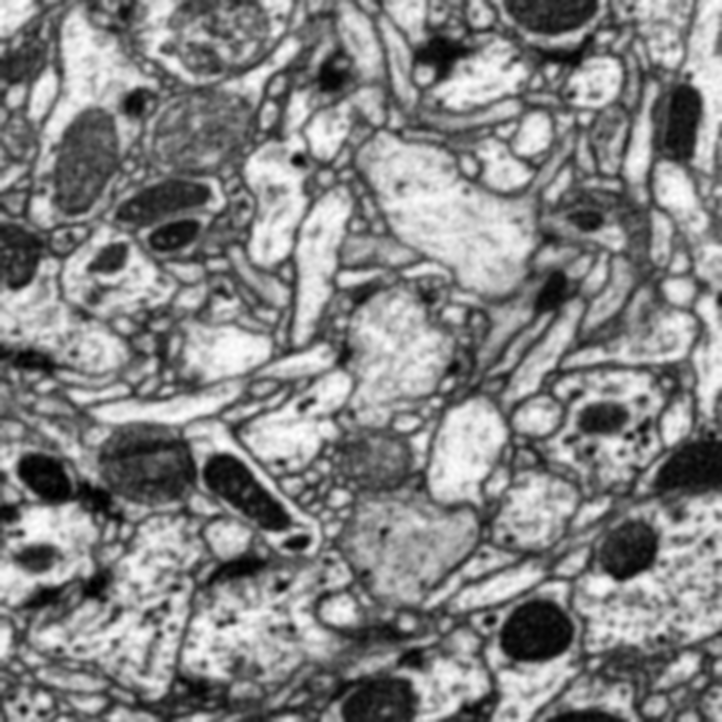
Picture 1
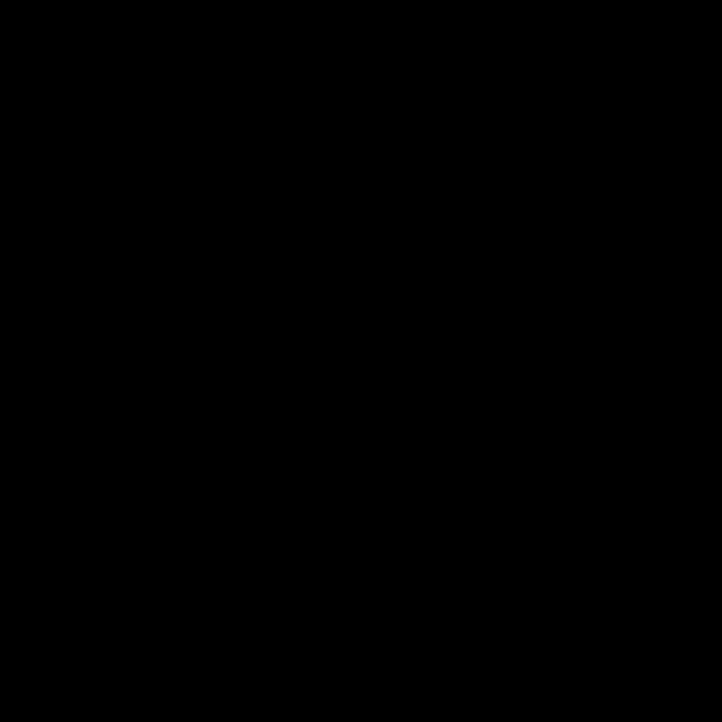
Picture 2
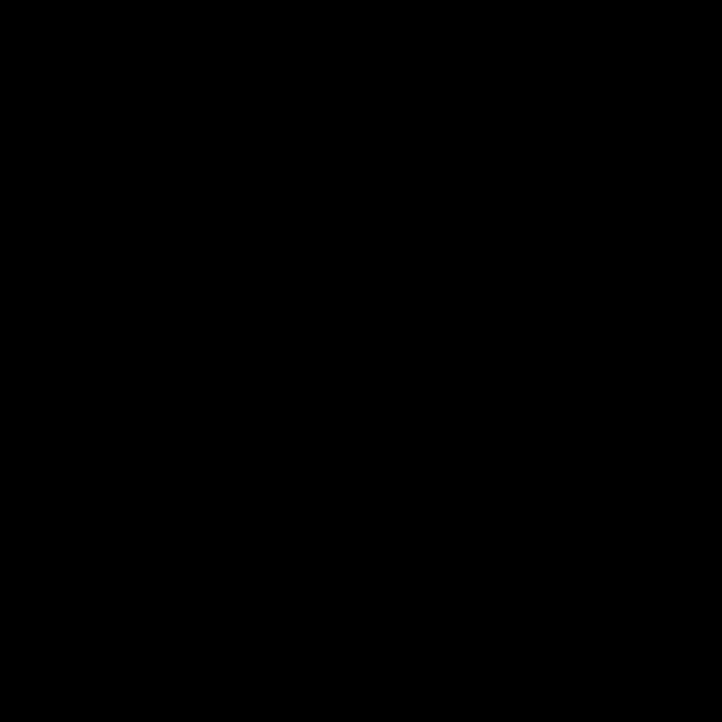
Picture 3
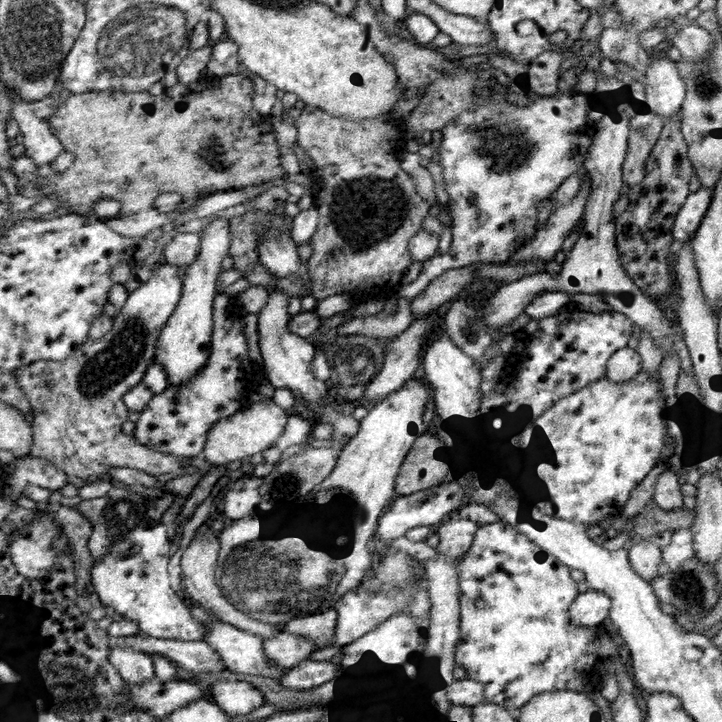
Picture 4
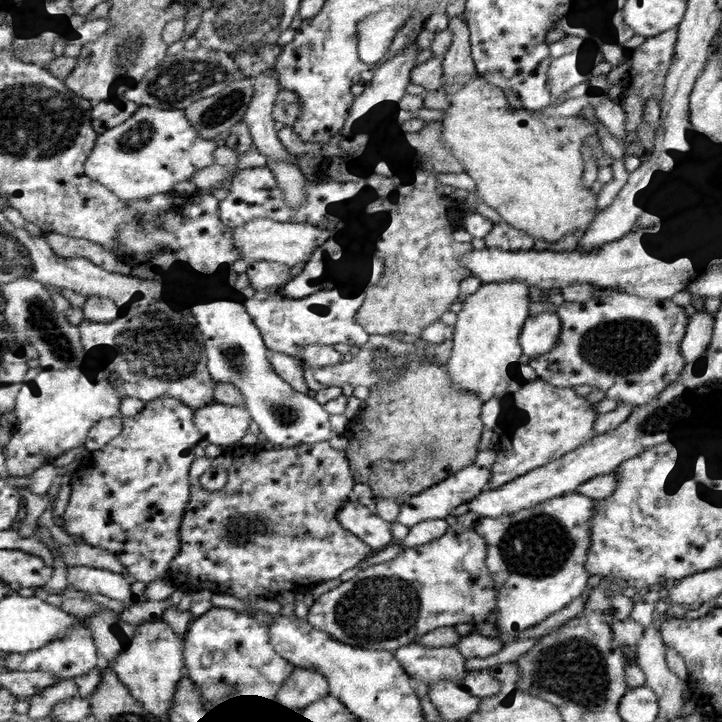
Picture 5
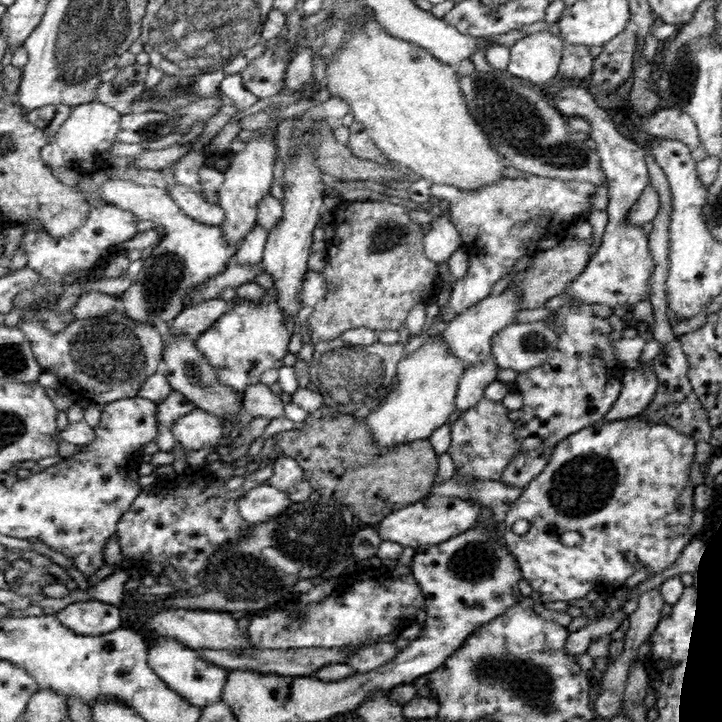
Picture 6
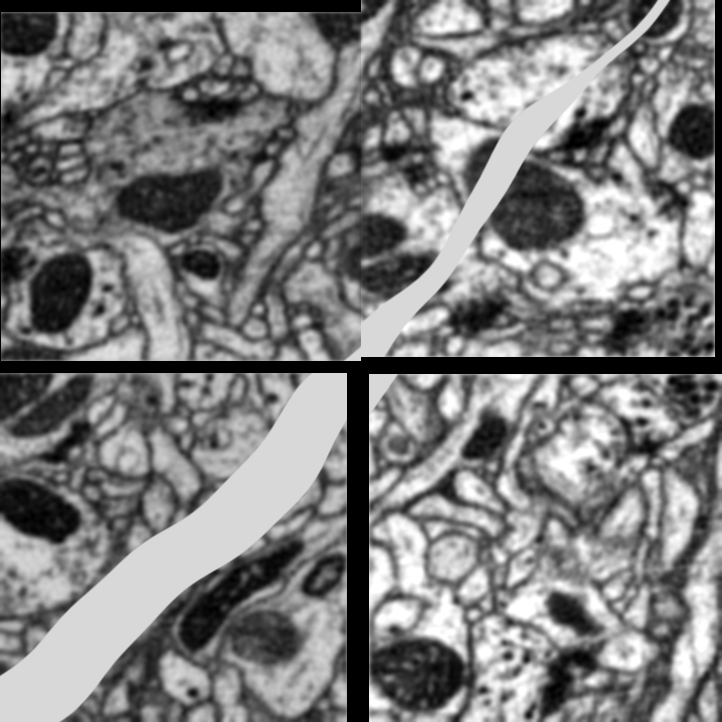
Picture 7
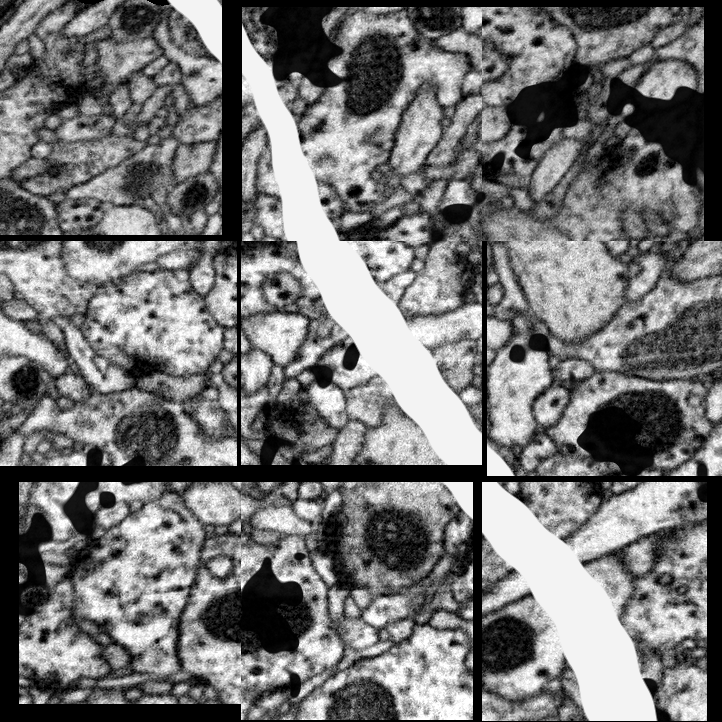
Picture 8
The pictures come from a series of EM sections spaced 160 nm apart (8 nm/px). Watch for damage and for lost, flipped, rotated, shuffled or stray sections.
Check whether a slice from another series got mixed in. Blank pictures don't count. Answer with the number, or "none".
none

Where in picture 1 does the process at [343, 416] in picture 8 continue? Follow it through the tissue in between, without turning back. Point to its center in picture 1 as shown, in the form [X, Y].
[288, 440]

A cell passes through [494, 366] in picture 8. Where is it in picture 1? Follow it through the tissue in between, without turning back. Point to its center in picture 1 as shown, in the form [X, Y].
[468, 446]

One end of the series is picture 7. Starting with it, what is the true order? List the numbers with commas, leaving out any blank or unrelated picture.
7, 4, 6, 1, 5, 8

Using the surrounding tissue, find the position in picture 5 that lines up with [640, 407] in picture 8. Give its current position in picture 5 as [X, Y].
[627, 330]

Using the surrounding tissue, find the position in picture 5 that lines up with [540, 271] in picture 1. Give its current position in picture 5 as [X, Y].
[571, 191]

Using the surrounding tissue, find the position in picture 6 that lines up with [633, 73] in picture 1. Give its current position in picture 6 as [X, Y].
[640, 18]

